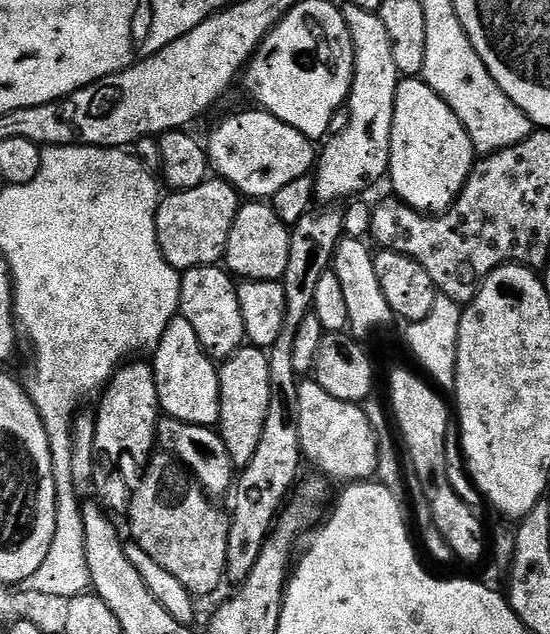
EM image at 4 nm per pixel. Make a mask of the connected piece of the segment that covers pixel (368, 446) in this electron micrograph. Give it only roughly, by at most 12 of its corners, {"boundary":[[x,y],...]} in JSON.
{"boundary":[[299,383],[305,463],[342,486],[378,475],[362,404]]}

